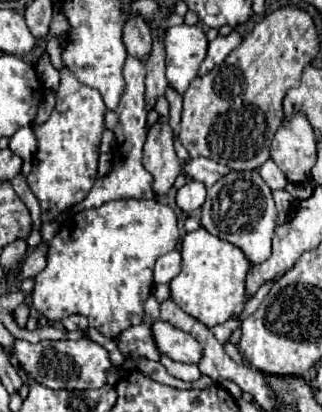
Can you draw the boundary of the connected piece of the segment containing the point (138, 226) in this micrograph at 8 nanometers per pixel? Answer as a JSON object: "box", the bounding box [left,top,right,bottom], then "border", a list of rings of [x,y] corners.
{"box":[31,199,179,337],"border":[[[119,199],[103,203],[97,209],[75,213],[61,223],[59,233],[47,243],[47,265],[35,277],[31,307],[49,323],[63,323],[67,317],[77,313],[85,315],[89,325],[101,335],[115,337],[115,333],[143,323],[143,303],[153,289],[153,265],[161,255],[173,251],[177,243],[179,231],[175,213],[157,199]]]}

